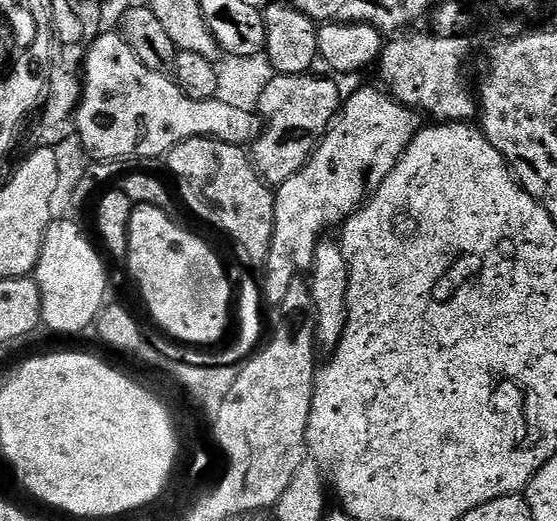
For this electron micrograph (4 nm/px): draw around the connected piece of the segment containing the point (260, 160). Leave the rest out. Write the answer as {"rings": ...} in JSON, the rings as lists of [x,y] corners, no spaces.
{"rings":[[[299,73],[277,75],[263,91],[259,104],[263,128],[258,132],[257,140],[252,142],[251,156],[257,174],[270,187],[287,183],[291,175],[308,163],[310,155],[316,151],[321,138],[341,111],[343,92],[340,87],[325,77],[313,76]]]}

